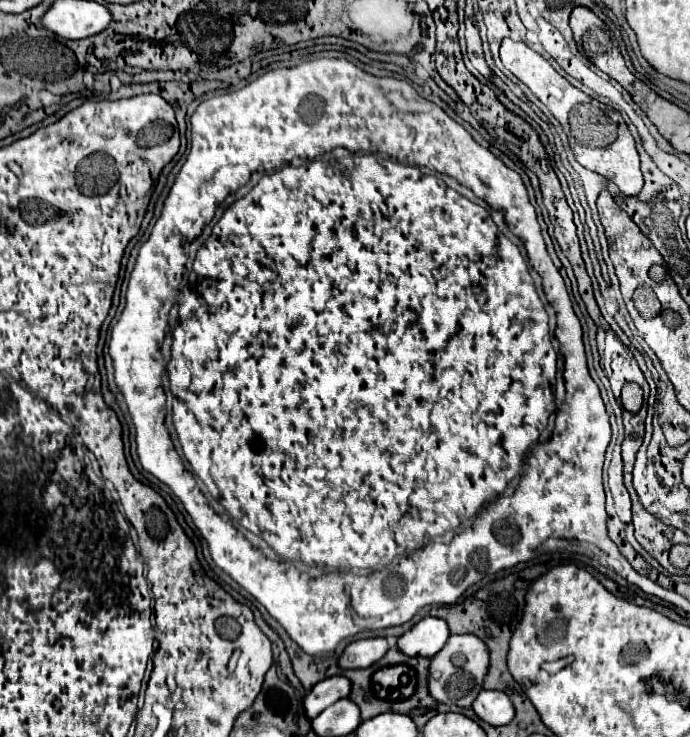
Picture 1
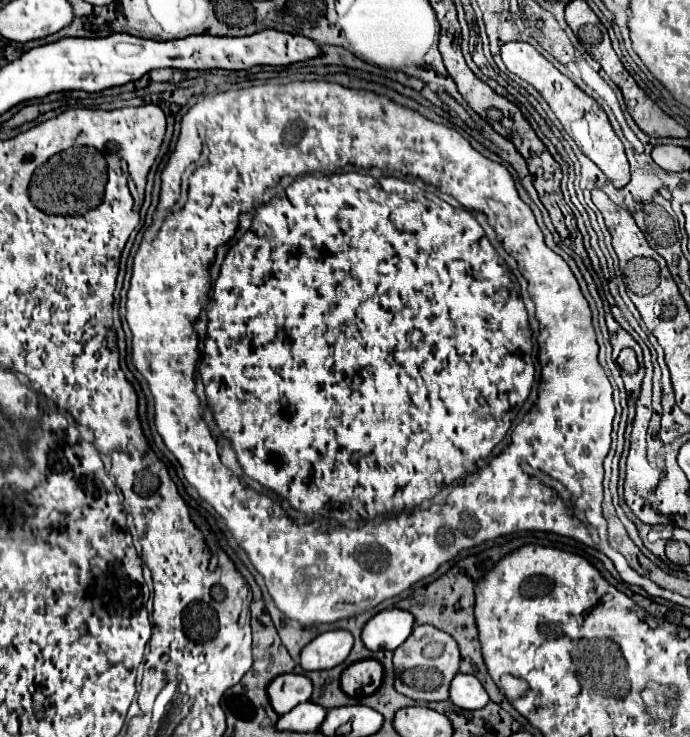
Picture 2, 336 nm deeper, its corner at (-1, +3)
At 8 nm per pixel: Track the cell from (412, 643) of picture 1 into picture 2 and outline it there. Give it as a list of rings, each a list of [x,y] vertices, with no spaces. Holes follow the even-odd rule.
[[[400,608],[382,610],[362,628],[362,642],[368,650],[396,650],[412,632],[414,618]]]

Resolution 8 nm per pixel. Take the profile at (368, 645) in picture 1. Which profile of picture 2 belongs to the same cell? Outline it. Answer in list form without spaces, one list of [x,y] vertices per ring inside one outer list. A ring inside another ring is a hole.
[[[330,630],[316,636],[300,652],[300,666],[304,670],[324,670],[334,668],[344,662],[350,654],[354,638],[348,630]]]

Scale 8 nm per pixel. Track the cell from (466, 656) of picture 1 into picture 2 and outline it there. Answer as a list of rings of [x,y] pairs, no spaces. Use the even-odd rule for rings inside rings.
[[[424,624],[424,626],[414,626],[412,638],[408,638],[404,646],[394,650],[392,662],[394,662],[396,692],[416,702],[440,702],[440,700],[448,700],[450,680],[458,674],[460,650],[450,634]]]

